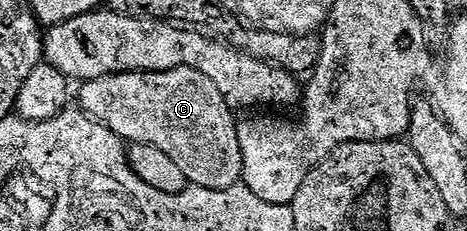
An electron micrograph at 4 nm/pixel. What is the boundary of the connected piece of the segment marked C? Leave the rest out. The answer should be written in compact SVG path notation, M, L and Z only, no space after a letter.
M174 68L164 72L118 72L86 81L79 92L78 107L101 122L128 145L148 144L175 163L175 168L196 188L225 190L234 188L243 179L243 159L239 141L239 125L233 109L221 98L221 90L192 68Z

